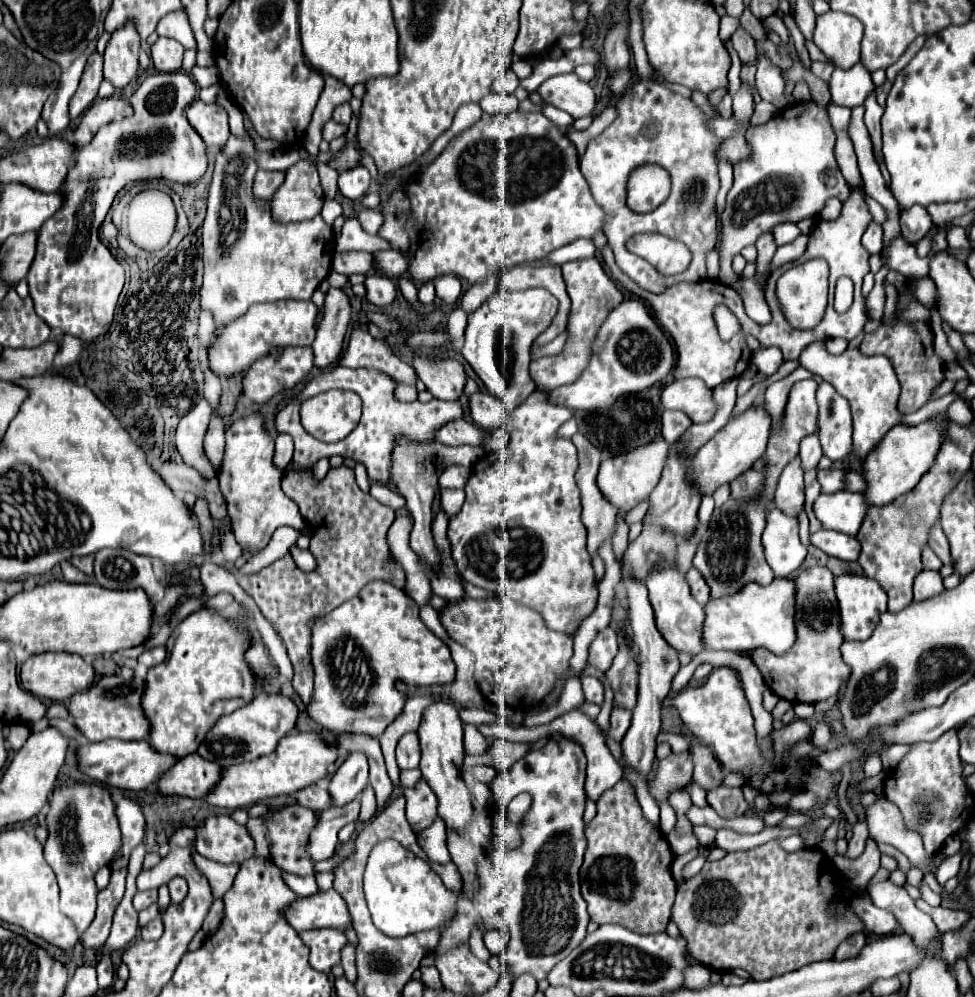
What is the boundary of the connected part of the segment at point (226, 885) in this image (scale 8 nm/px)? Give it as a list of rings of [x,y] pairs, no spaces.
[[[198,852],[194,854],[194,862],[196,866],[206,874],[210,886],[212,886],[212,894],[214,898],[220,898],[224,892],[230,890],[240,864],[220,864],[220,862],[212,862],[204,856],[200,856]]]

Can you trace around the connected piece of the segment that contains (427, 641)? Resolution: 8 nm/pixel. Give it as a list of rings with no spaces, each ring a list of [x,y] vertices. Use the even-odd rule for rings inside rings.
[[[370,582],[360,594],[336,610],[328,612],[328,622],[316,622],[312,632],[312,664],[316,670],[316,694],[308,714],[324,728],[334,732],[356,732],[378,738],[384,728],[402,712],[404,696],[396,690],[396,682],[410,686],[446,684],[456,678],[456,664],[450,648],[418,618],[418,604],[390,582]]]

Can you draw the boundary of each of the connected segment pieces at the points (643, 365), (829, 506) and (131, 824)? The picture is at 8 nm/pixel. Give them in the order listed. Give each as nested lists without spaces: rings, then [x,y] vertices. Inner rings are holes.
[[[626,300],[618,308],[614,308],[604,324],[598,328],[596,338],[592,340],[592,356],[574,382],[574,386],[560,386],[548,392],[548,402],[556,406],[564,406],[570,410],[590,410],[612,406],[618,396],[632,394],[652,386],[662,380],[674,368],[674,350],[664,336],[662,328],[656,324],[644,302]],[[626,334],[626,364],[622,354],[622,338]]]
[[[838,490],[834,494],[820,494],[812,504],[812,510],[822,522],[822,528],[854,536],[864,520],[864,514],[868,512],[868,504],[864,502],[862,494]]]
[[[120,798],[116,802],[116,818],[122,832],[122,846],[114,854],[114,860],[110,862],[112,870],[122,870],[128,866],[130,852],[142,842],[144,838],[144,816],[140,806],[134,800]]]

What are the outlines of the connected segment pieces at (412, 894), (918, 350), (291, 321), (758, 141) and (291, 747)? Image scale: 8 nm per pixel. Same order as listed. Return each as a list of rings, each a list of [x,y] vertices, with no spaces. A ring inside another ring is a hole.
[[[548,738],[544,748],[532,750],[508,772],[498,770],[496,780],[488,782],[494,794],[492,808],[498,812],[494,816],[496,830],[492,850],[476,862],[480,884],[476,892],[444,890],[446,886],[428,862],[402,848],[396,840],[378,842],[370,852],[364,872],[364,894],[376,928],[388,936],[408,936],[420,930],[440,928],[436,954],[446,954],[452,946],[468,944],[476,928],[488,932],[502,930],[504,926],[510,932],[504,962],[510,966],[512,980],[522,974],[544,980],[584,940],[590,920],[578,882],[578,870],[586,850],[582,824],[586,802],[584,768],[586,756],[580,744],[566,744],[566,738]],[[520,792],[532,794],[532,806],[522,818],[522,844],[508,850],[502,844],[502,828],[508,804]]]
[[[896,312],[892,322],[880,320],[880,326],[874,332],[864,334],[860,352],[866,356],[884,354],[890,358],[890,362],[898,374],[900,386],[902,386],[902,392],[898,398],[898,410],[902,414],[916,412],[918,408],[928,404],[932,400],[934,390],[944,382],[944,360],[934,350],[934,334],[932,334],[932,328],[928,322],[904,320]]]
[[[274,302],[252,306],[248,314],[216,332],[218,338],[208,352],[210,368],[218,376],[232,376],[240,370],[246,370],[256,358],[268,354],[276,346],[310,346],[316,334],[316,314],[318,308],[314,306],[314,302]]]
[[[796,102],[778,112],[766,124],[750,126],[746,130],[746,140],[752,148],[752,158],[734,166],[734,186],[728,192],[726,208],[720,216],[720,244],[716,250],[720,254],[720,282],[726,286],[736,282],[732,272],[732,258],[740,254],[742,248],[754,244],[764,230],[772,230],[780,222],[800,222],[804,218],[820,214],[826,198],[830,196],[836,196],[842,202],[850,198],[850,188],[844,176],[840,174],[832,154],[836,136],[830,128],[826,108],[818,106],[816,102]]]
[[[292,730],[278,742],[278,746],[272,754],[260,756],[252,762],[222,768],[218,784],[212,786],[212,790],[204,796],[204,800],[210,806],[236,810],[236,808],[250,806],[250,804],[256,804],[256,802],[266,800],[266,798],[294,794],[296,790],[310,786],[310,784],[318,782],[320,778],[324,778],[328,772],[326,768],[330,764],[334,764],[336,756],[338,756],[336,748],[322,742],[318,734]]]

